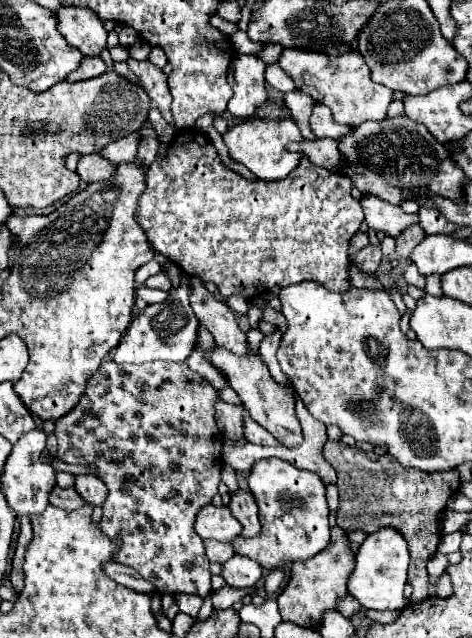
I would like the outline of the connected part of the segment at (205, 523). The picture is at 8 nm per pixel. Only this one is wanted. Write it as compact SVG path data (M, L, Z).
M206 505L206 509L202 509L202 513L198 513L198 517L196 517L194 531L196 531L202 539L232 541L234 537L240 535L242 527L240 527L240 523L232 517L232 513L230 513L230 509L228 509L226 505L222 505L222 507Z

